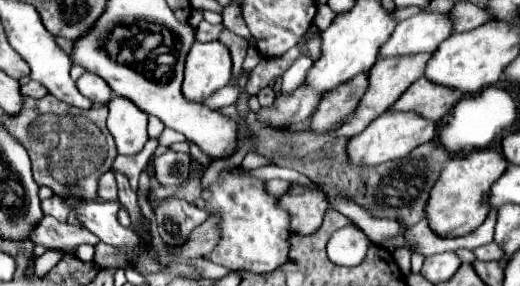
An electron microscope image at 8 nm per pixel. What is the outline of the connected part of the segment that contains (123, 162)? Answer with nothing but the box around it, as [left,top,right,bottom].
[112,138,158,190]

